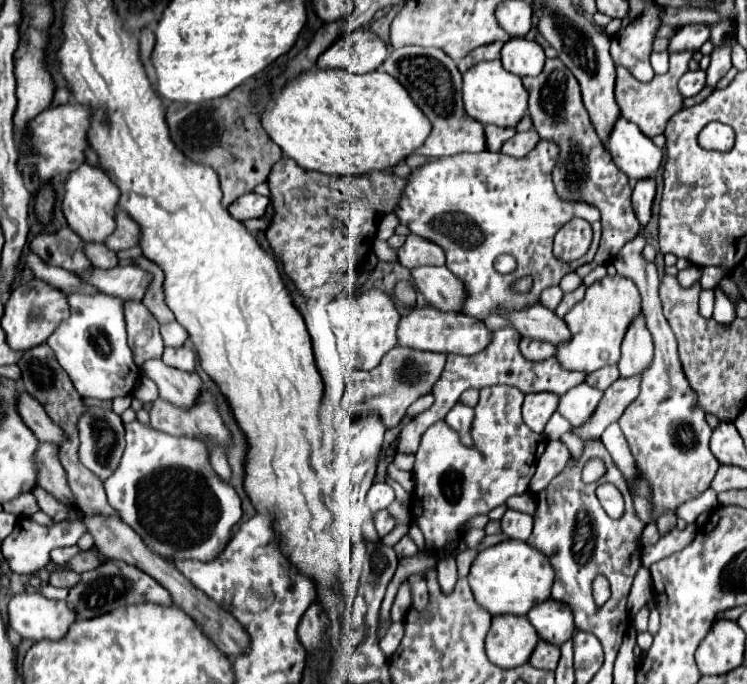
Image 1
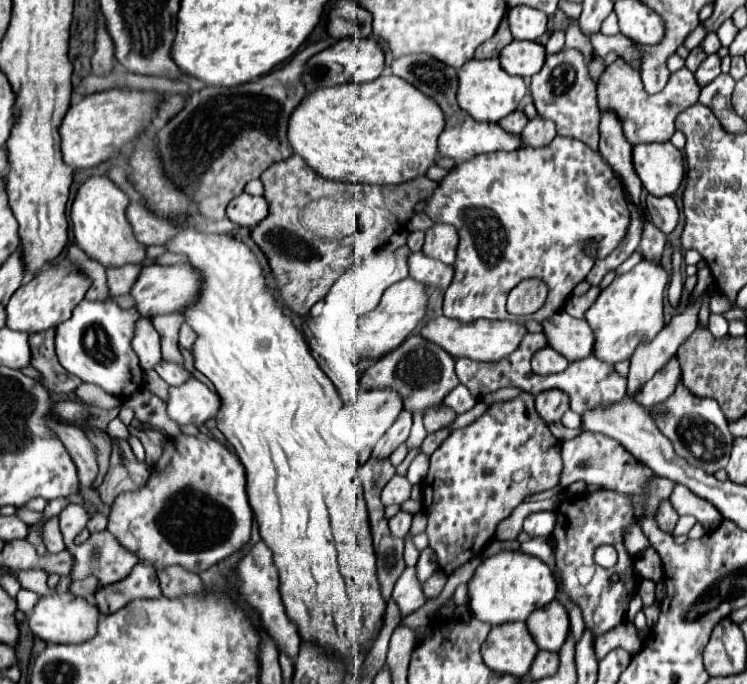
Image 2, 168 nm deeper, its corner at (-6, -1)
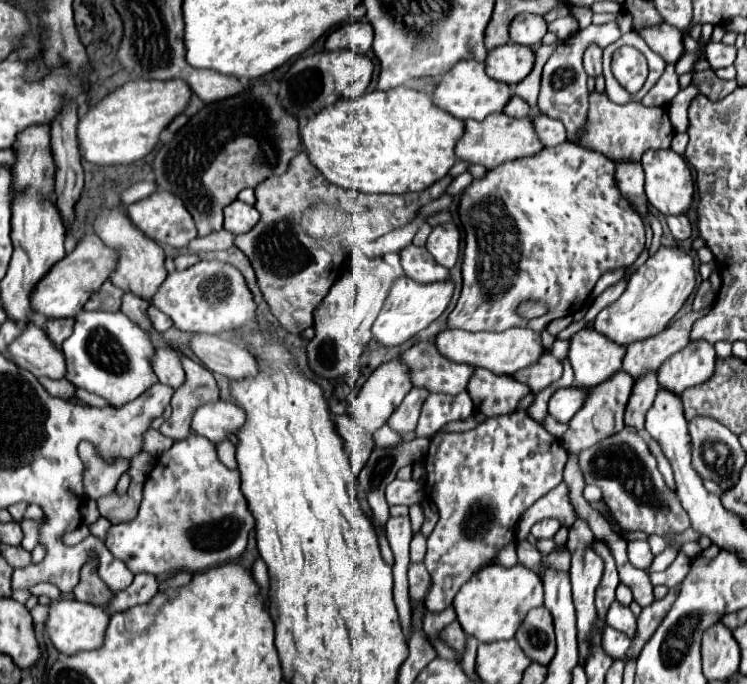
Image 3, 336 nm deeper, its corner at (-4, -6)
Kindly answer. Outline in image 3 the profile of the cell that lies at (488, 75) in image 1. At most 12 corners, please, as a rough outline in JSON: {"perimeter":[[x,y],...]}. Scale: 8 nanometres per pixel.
{"perimeter":[[457,63],[437,79],[433,103],[453,117],[501,113],[511,87],[485,63]]}

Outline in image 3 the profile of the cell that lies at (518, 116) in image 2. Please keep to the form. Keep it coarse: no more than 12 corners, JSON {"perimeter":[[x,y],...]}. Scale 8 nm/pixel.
{"perimeter":[[517,95],[503,109],[507,117],[525,119],[529,105]]}

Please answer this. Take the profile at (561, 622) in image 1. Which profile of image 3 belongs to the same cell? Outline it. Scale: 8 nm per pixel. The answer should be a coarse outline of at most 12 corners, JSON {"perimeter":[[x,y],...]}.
{"perimeter":[[529,611],[515,639],[531,661],[555,655],[551,613]]}

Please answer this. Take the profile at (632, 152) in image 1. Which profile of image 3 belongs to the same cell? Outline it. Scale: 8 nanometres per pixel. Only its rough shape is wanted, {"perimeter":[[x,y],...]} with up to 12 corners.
{"perimeter":[[671,149],[643,153],[645,193],[663,215],[685,213],[691,171]]}

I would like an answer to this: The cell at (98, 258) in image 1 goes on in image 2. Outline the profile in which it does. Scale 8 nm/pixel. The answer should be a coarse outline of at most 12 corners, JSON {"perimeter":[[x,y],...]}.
{"perimeter":[[141,266],[107,268],[113,298],[129,294]]}

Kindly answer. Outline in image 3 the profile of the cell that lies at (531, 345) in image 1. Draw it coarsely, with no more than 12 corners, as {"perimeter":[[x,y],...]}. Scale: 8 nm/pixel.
{"perimeter":[[543,353],[537,363],[517,371],[533,393],[557,381],[561,361]]}

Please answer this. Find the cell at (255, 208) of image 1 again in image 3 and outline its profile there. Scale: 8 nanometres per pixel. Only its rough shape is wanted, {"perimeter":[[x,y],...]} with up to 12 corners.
{"perimeter":[[239,199],[223,209],[225,229],[235,235],[251,231],[259,211]]}

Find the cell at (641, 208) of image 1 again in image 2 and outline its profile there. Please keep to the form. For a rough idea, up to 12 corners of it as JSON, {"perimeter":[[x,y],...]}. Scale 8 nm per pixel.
{"perimeter":[[647,196],[649,220],[665,234],[679,222],[679,208],[669,196]]}

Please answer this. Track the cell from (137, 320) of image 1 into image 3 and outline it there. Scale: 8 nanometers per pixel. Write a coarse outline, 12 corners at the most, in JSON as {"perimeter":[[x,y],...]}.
{"perimeter":[[155,347],[151,367],[161,383],[183,383],[179,355]]}

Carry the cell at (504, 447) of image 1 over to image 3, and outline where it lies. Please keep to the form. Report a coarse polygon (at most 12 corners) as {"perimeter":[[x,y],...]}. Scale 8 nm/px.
{"perimeter":[[523,409],[433,435],[431,613],[563,481]]}

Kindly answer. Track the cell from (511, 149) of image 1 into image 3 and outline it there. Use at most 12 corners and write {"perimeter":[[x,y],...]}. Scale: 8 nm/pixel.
{"perimeter":[[537,115],[531,119],[545,147],[563,143],[563,123]]}

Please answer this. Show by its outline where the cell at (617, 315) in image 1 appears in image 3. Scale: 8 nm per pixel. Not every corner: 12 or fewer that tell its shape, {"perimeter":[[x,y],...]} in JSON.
{"perimeter":[[659,247],[593,329],[621,347],[659,335],[695,289],[693,259]]}

